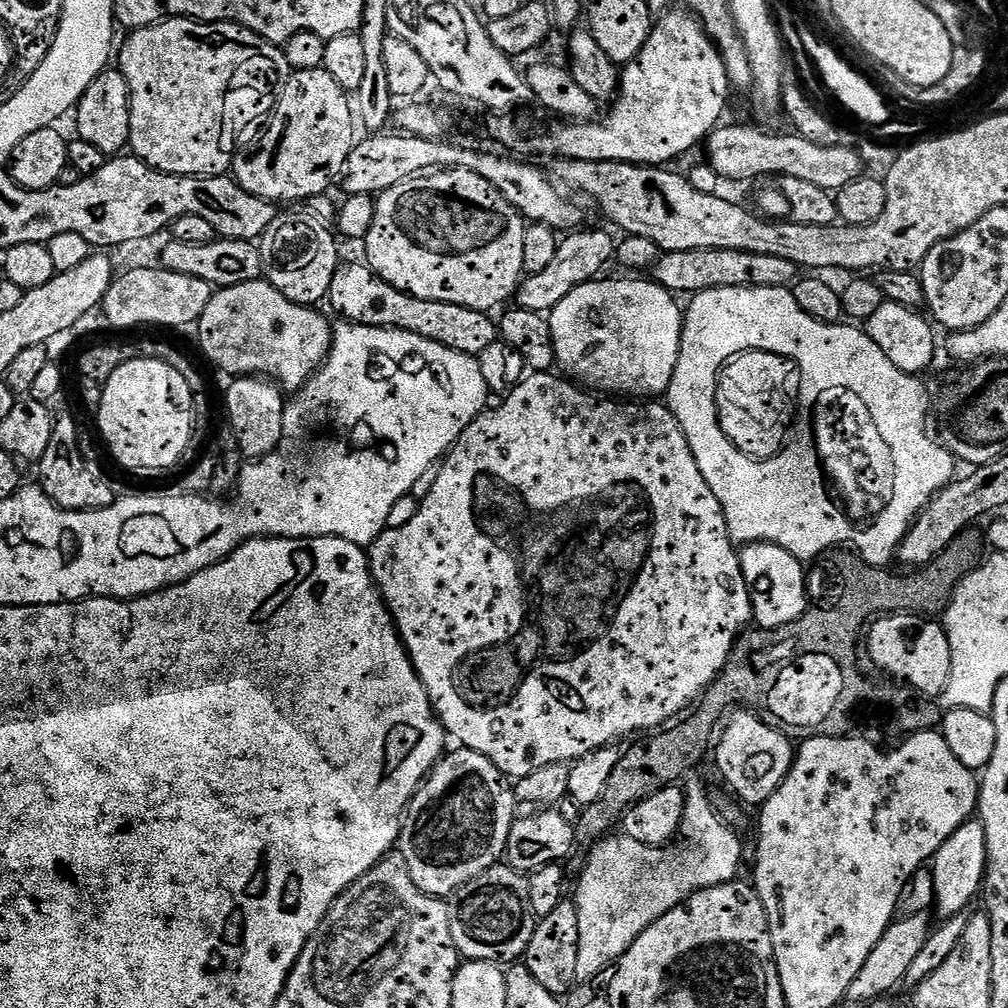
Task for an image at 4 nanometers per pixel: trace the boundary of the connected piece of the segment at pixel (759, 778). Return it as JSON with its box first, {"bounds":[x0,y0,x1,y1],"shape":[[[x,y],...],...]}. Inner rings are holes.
{"bounds":[714,711,794,808],"shape":[[[733,711],[730,719],[723,725],[714,744],[714,756],[716,752],[716,768],[720,771],[721,778],[738,796],[736,798],[743,805],[750,804],[756,808],[769,800],[788,776],[792,768],[794,750],[792,746],[789,747],[789,744],[792,744],[791,739],[771,728],[768,721],[755,711],[740,711]]]}

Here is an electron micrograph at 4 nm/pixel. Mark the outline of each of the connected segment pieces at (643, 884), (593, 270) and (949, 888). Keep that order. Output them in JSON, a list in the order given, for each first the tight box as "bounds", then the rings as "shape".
[{"bounds":[572,782,742,981],"shape":[[[688,782],[684,786],[686,802],[679,839],[662,846],[650,846],[625,834],[608,834],[589,849],[572,900],[579,914],[580,928],[588,931],[594,926],[594,940],[582,938],[579,942],[577,981],[596,977],[602,965],[618,960],[652,922],[684,903],[698,886],[717,883],[716,868],[739,866],[742,842],[737,831],[720,819],[703,786]]]},{"bounds":[515,230,614,314],"shape":[[[576,230],[559,241],[554,258],[550,266],[541,272],[533,272],[516,289],[515,303],[521,308],[541,314],[551,313],[552,309],[566,298],[578,286],[588,283],[589,280],[597,279],[600,272],[608,263],[614,260],[614,240],[608,232],[584,232]]]},{"bounds":[931,819,989,918],"shape":[[[979,819],[967,820],[962,826],[958,826],[958,830],[954,830],[954,834],[950,834],[947,844],[939,848],[931,861],[935,888],[934,912],[940,918],[947,918],[967,909],[972,904],[972,898],[981,893],[989,863],[986,830],[980,825]]]}]

